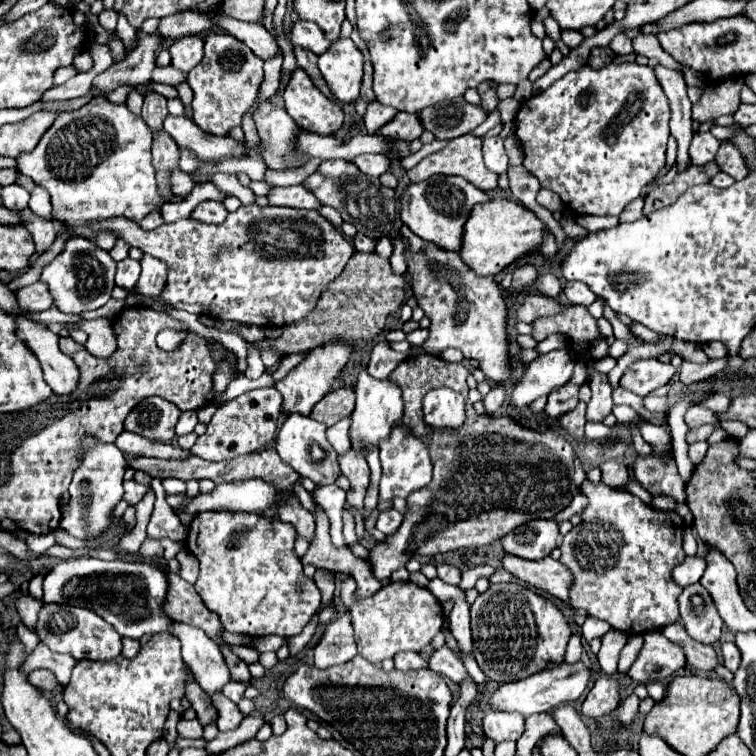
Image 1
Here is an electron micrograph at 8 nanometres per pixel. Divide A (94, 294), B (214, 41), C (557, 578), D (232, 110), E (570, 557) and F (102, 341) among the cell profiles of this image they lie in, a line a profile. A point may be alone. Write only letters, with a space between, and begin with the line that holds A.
A
B D
C
E
F

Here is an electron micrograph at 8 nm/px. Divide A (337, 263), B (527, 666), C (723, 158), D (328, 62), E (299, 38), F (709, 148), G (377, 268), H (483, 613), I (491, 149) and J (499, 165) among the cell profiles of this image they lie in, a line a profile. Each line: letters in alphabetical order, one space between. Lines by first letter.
A
B H
C
D
E
F
G
I J

